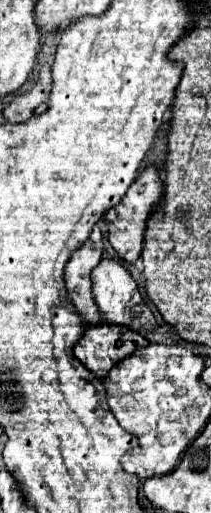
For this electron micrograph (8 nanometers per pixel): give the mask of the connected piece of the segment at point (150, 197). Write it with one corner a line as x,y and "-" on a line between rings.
146,166
146,168
142,168
142,172
136,178
134,186
130,186
130,190
126,192
126,196
122,198
122,202
118,206
114,206
116,220
112,220
110,226
108,226
108,240
110,240
112,248
120,254
120,258
124,258
126,262
134,264
140,258
142,240
144,240
144,228
146,228
146,218
156,208
156,204
160,202
162,192
164,192
164,188
162,188
162,180
158,176
158,170
154,166

